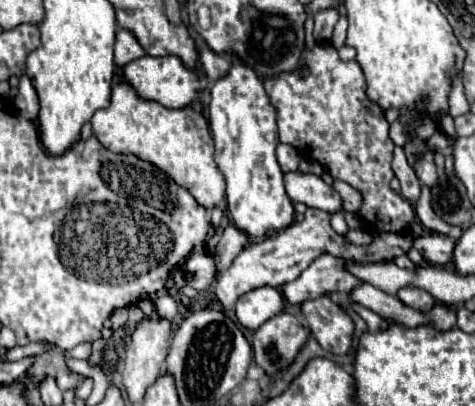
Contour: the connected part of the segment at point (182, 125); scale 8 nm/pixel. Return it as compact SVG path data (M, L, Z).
M116 83L112 101L106 109L98 109L90 121L98 141L112 153L136 155L162 169L172 181L188 189L190 195L206 209L224 203L224 177L214 161L214 141L202 113L184 109L164 109L154 101L140 99L126 83Z

